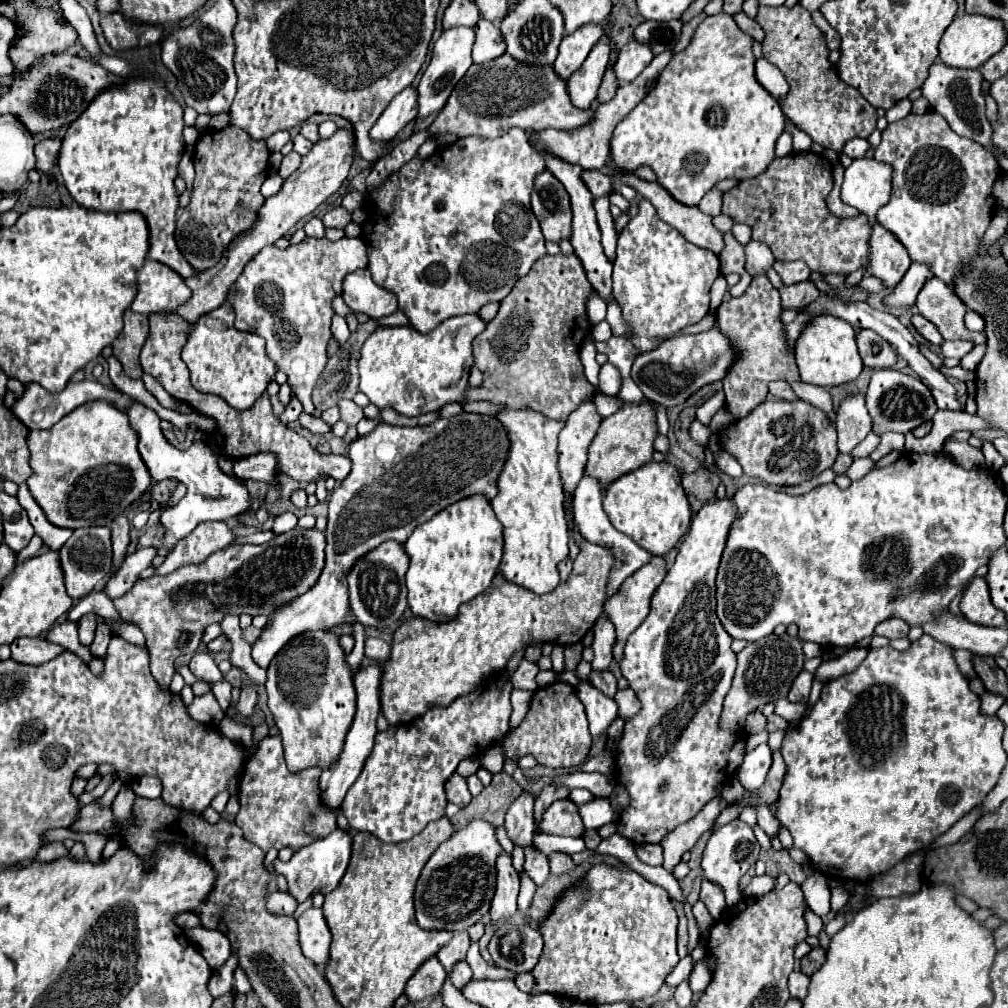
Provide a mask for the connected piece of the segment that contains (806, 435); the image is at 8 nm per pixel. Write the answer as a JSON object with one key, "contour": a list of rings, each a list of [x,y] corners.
{"contour":[[[770,398],[748,416],[722,428],[718,438],[720,448],[740,462],[744,474],[776,486],[802,484],[822,474],[826,468],[832,468],[838,456],[834,424],[820,408],[804,400],[786,402]]]}

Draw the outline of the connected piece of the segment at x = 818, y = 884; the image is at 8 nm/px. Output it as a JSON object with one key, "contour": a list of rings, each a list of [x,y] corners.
{"contour":[[[814,872],[812,876],[808,876],[806,882],[802,884],[802,890],[814,914],[826,916],[830,912],[830,890],[828,890],[826,878],[820,872]]]}

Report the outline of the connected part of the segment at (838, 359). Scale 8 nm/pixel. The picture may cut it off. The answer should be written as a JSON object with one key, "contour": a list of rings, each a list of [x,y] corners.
{"contour":[[[816,316],[814,320],[810,320],[802,336],[798,336],[794,350],[796,350],[796,364],[800,368],[800,378],[814,386],[830,388],[852,382],[860,376],[864,368],[862,358],[858,358],[854,328],[846,320],[834,316]]]}

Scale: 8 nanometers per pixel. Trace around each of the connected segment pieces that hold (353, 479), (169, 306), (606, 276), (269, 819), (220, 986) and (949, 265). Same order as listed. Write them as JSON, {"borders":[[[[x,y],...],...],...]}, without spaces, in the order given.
{"borders":[[[[462,412],[448,420],[438,420],[428,426],[390,426],[380,422],[370,434],[356,438],[350,446],[350,460],[352,470],[348,478],[332,492],[330,504],[328,504],[328,530],[326,530],[326,566],[314,584],[304,596],[296,598],[290,606],[282,608],[274,624],[252,644],[252,658],[258,666],[268,668],[270,660],[276,656],[276,652],[296,634],[312,632],[320,628],[334,628],[346,622],[354,622],[354,616],[348,610],[348,586],[346,586],[346,574],[354,566],[354,562],[382,544],[384,540],[396,540],[406,542],[408,536],[414,532],[414,528],[426,520],[430,520],[434,514],[444,510],[448,504],[472,496],[472,494],[484,494],[488,500],[492,500],[498,492],[496,478],[506,462],[508,456],[508,436],[502,424],[494,416],[482,416],[482,414],[468,414]]],[[[146,260],[138,270],[138,296],[130,306],[138,314],[170,312],[190,300],[190,288],[172,268]]],[[[540,150],[540,154],[546,162],[546,170],[550,170],[554,176],[558,176],[558,180],[564,184],[566,192],[570,194],[572,214],[574,214],[570,244],[574,246],[574,254],[580,258],[592,288],[606,300],[608,296],[612,296],[612,264],[604,256],[604,248],[602,248],[602,242],[600,242],[600,228],[598,228],[598,220],[596,220],[596,210],[592,206],[594,196],[590,196],[590,190],[586,190],[586,184],[582,184],[584,168],[578,168],[574,164],[566,164],[566,160],[558,160],[558,156],[554,156],[552,152],[546,152],[546,150]]],[[[264,736],[256,750],[246,758],[240,782],[238,782],[238,800],[240,812],[234,822],[242,828],[248,842],[260,846],[264,852],[270,848],[300,848],[314,844],[326,838],[336,828],[336,808],[326,808],[322,804],[322,792],[318,788],[318,778],[322,768],[314,766],[304,772],[290,772],[284,760],[282,738]]],[[[233,953],[222,968],[214,970],[212,980],[210,980],[210,992],[212,992],[214,998],[232,990],[232,974],[234,974],[236,966],[238,966],[238,956]]],[[[934,110],[920,116],[910,114],[898,122],[888,124],[888,128],[882,132],[882,142],[876,148],[874,158],[888,162],[894,168],[890,202],[878,210],[876,220],[894,236],[898,236],[914,262],[936,266],[936,276],[954,286],[954,280],[962,276],[964,268],[978,260],[978,250],[992,222],[992,212],[996,206],[992,188],[1002,172],[1000,162],[984,146],[954,134],[946,124],[946,118],[938,116]]]]}

